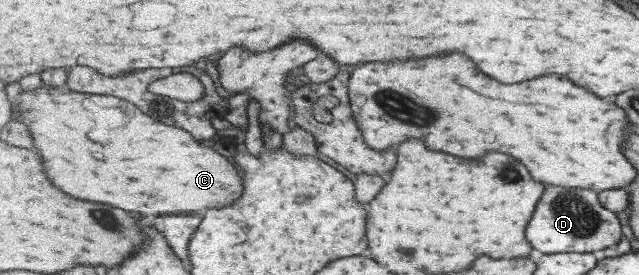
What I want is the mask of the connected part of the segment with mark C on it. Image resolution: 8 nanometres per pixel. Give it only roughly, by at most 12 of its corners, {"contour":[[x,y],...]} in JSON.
{"contour":[[22,92],[54,184],[162,216],[228,208],[236,164],[111,95]]}

